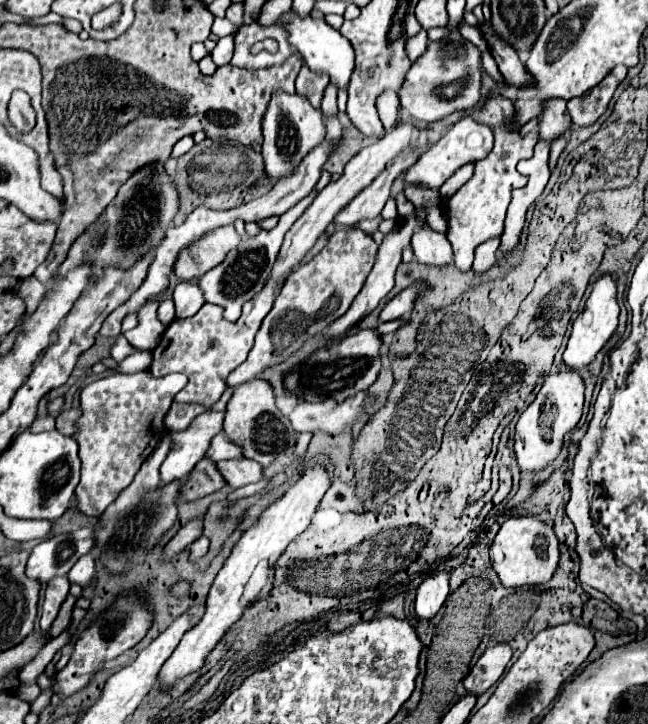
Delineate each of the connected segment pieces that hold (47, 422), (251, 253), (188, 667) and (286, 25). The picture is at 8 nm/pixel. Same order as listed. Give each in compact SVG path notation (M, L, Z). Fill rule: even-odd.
M48 414L48 416L42 416L42 418L36 418L28 430L30 430L30 432L44 432L44 430L54 430L54 418L52 418L50 414Z
M312 192L310 196L306 196L298 206L290 208L290 210L278 220L276 228L270 230L270 232L260 232L260 234L256 234L256 236L246 238L248 236L245 231L245 223L242 220L235 221L234 227L244 240L238 244L238 248L234 248L234 252L228 252L228 256L226 256L226 260L222 260L222 264L214 266L210 272L206 272L206 274L198 280L198 286L202 288L206 302L210 302L210 304L214 304L214 306L222 306L226 320L236 320L236 318L240 316L242 304L244 304L246 300L250 300L254 294L258 294L258 292L264 288L266 280L270 278L272 264L274 264L274 260L276 260L276 256L278 256L278 252L280 252L280 246L282 246L282 240L284 240L286 230L294 224L294 220L300 218L300 214L304 212L304 208L310 206L310 202L314 200L314 196L316 196L316 192Z
M314 464L314 466L306 468L300 474L300 478L284 492L284 496L278 498L276 502L268 504L262 510L262 514L258 516L258 520L240 536L240 540L232 548L232 554L224 562L222 570L218 572L218 576L210 588L206 612L204 612L200 624L194 626L190 632L186 632L186 636L178 644L178 650L174 650L174 654L162 666L160 676L158 676L160 688L168 688L178 678L182 678L190 672L196 672L204 664L208 652L220 642L220 638L242 616L242 612L252 602L270 594L274 562L282 556L286 546L308 528L308 524L328 488L330 488L330 474L324 464Z
M294 10L282 14L276 20L276 24L288 32L290 46L294 46L302 54L302 58L310 70L326 72L330 76L330 82L334 82L338 88L348 86L352 70L354 70L354 48L338 30L328 26L324 18L318 18L318 20L310 18L310 16L300 18Z

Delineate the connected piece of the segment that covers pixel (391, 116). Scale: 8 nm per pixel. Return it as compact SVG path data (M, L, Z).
M384 90L384 92L378 96L378 100L376 100L376 108L378 108L380 122L384 124L384 128L390 130L390 128L398 122L398 110L400 110L396 92L394 92L394 90Z

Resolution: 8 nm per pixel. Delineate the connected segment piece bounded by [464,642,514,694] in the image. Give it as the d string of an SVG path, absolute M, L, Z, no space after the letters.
M506 642L490 646L480 656L480 660L474 664L470 674L466 676L466 680L464 680L466 690L470 690L474 694L482 694L484 690L488 690L502 676L512 654L514 654L514 650Z

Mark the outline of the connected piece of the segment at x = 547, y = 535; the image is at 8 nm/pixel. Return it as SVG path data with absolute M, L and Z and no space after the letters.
M534 516L508 518L500 526L500 530L490 546L490 562L496 570L496 574L500 576L502 584L508 588L538 586L538 584L548 582L558 566L558 556L560 556L558 538L556 538L554 530Z

